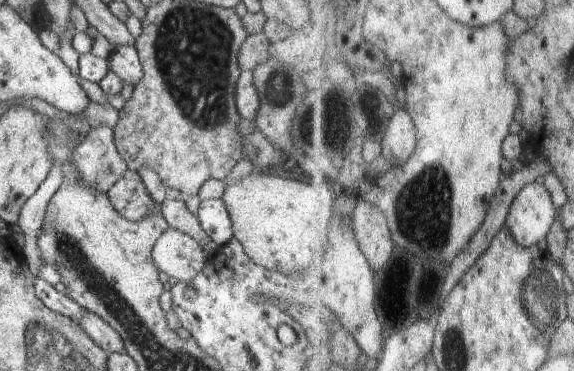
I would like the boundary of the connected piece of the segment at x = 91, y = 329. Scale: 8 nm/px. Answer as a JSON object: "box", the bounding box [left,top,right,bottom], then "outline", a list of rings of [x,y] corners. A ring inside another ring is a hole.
{"box":[77,312,125,354],"outline":[[[91,312],[83,314],[83,318],[77,323],[81,329],[92,339],[106,354],[125,351],[123,338],[98,315]]]}

